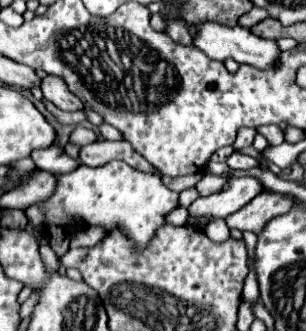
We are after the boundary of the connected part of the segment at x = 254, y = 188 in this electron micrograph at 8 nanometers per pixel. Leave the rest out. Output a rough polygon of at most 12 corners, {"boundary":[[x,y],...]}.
{"boundary":[[256,178],[226,186],[190,204],[186,226],[228,218],[262,192]]}

